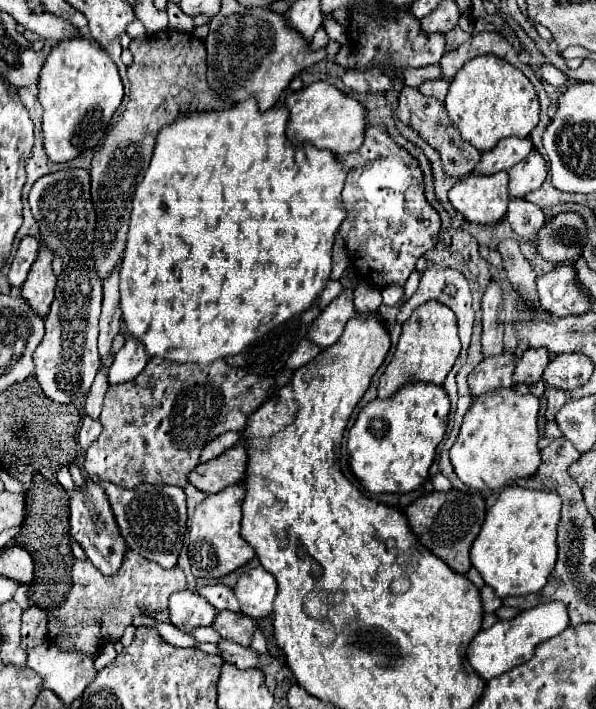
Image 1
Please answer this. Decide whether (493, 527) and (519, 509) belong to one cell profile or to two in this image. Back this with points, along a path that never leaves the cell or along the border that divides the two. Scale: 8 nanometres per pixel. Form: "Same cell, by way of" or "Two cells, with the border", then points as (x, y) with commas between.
Same cell, by way of (502, 516)

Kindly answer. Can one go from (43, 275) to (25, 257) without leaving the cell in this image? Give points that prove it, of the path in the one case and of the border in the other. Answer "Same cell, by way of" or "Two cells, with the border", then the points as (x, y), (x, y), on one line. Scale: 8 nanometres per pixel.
Two cells, with the border (21, 288), (39, 255), (42, 243)

